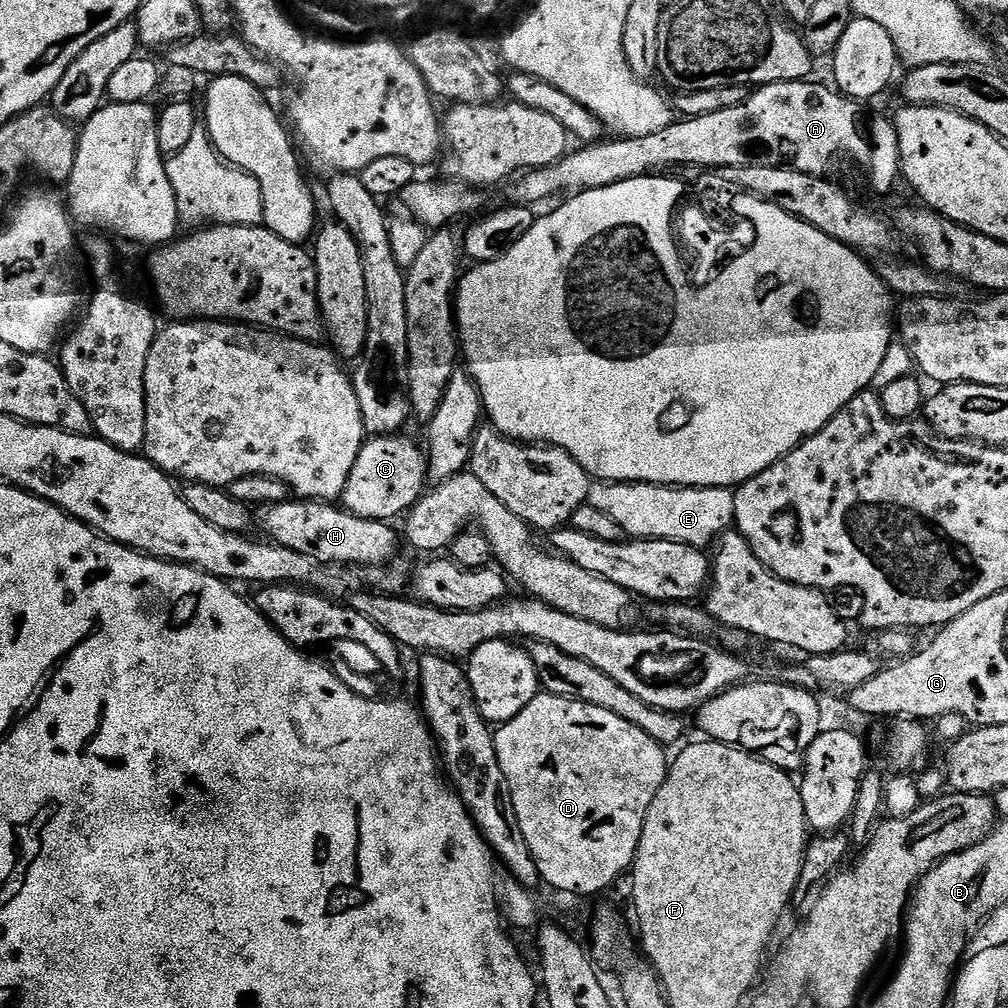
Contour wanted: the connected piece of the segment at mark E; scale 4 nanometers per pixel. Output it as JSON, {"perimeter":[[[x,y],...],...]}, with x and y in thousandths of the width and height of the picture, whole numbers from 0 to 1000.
{"perimeter":[[[618,478],[588,479],[582,500],[597,510],[605,510],[613,522],[617,522],[620,533],[632,536],[664,536],[688,542],[699,542],[711,535],[714,529],[727,523],[729,487],[725,484],[677,484],[658,480],[620,480]]]}

